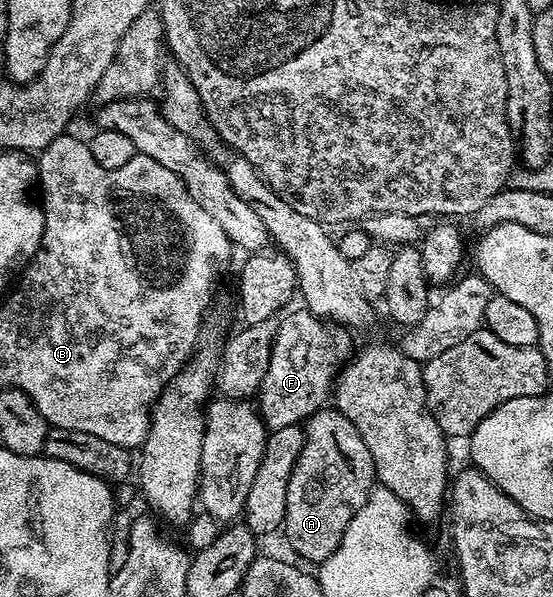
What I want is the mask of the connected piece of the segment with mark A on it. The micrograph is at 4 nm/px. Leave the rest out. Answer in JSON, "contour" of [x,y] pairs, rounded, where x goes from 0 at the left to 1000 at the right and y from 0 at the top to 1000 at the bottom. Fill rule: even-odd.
{"contour":[[[586,682],[550,709],[544,764],[517,819],[512,898],[548,936],[580,945],[615,915],[638,864],[680,809],[678,779],[644,714],[613,687]]]}

